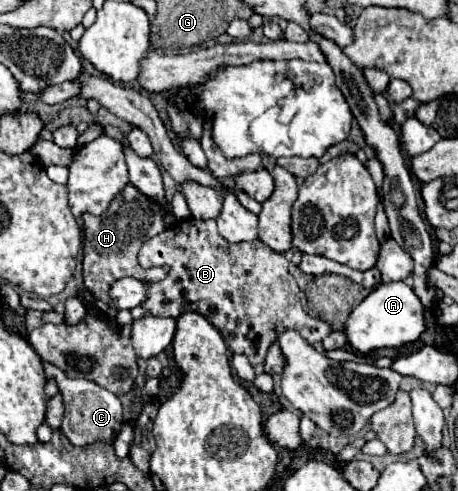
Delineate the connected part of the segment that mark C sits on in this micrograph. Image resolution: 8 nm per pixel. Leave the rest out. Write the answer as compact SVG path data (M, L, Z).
M46 361L42 363L44 373L48 379L54 379L58 385L58 391L62 395L64 401L64 417L62 417L62 433L68 437L68 441L76 447L84 447L96 441L108 443L112 439L116 439L116 435L122 429L124 423L124 411L122 411L122 403L120 399L110 393L108 389L96 385L94 381L84 381L84 379L68 379L60 369L56 369L54 365L48 365Z

